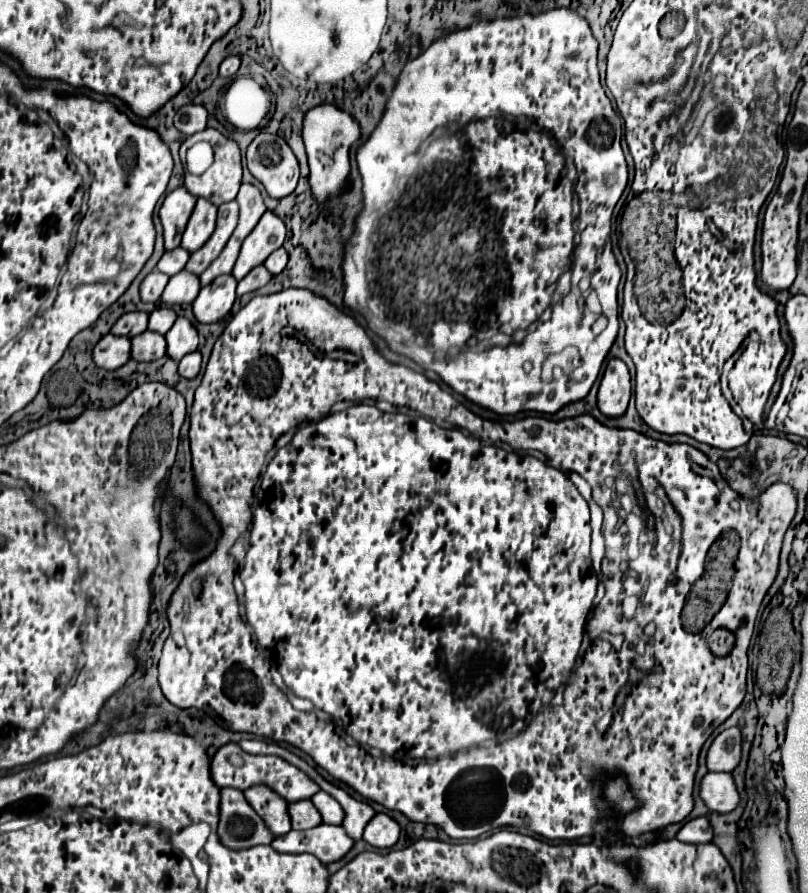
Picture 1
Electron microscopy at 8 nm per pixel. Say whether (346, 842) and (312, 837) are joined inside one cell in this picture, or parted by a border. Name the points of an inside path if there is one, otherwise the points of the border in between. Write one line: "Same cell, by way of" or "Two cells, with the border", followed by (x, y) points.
Same cell, by way of (330, 833)

